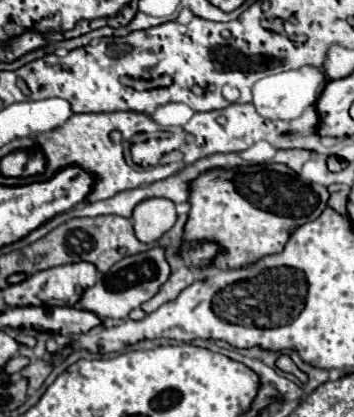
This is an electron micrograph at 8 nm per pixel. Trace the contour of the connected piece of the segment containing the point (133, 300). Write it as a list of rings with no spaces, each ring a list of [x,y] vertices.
[[[153,247],[145,253],[125,257],[117,261],[107,273],[101,273],[97,277],[97,283],[83,293],[81,305],[99,317],[127,319],[131,309],[141,307],[145,301],[155,297],[155,293],[159,293],[161,285],[169,279],[169,275],[171,275],[171,267],[165,259],[165,247]]]

